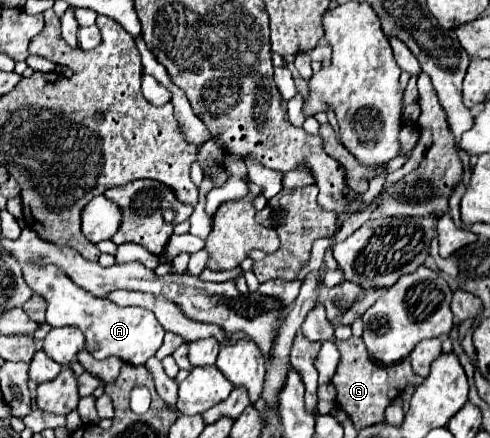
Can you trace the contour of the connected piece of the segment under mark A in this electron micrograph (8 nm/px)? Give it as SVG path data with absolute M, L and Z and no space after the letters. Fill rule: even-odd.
M25 264L23 276L29 288L47 300L47 322L51 326L77 326L79 330L83 330L87 338L85 348L97 360L119 356L123 362L141 366L163 344L165 330L153 314L139 314L139 308L119 308L117 304L111 304L111 300L95 298L55 266L35 268L35 264Z

